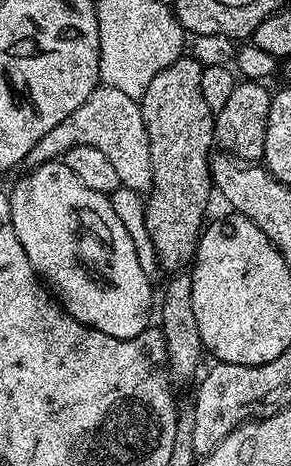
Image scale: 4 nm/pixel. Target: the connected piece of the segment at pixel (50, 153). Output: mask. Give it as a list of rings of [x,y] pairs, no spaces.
[[[98,86],[54,130],[43,136],[33,148],[28,151],[27,163],[35,166],[49,164],[51,160],[60,160],[74,146],[94,146],[94,150],[102,150],[114,170],[118,170],[121,185],[132,188],[137,193],[143,193],[152,187],[152,167],[150,166],[150,150],[148,135],[142,122],[140,106],[130,94],[122,94],[122,90],[114,90],[107,86]]]

